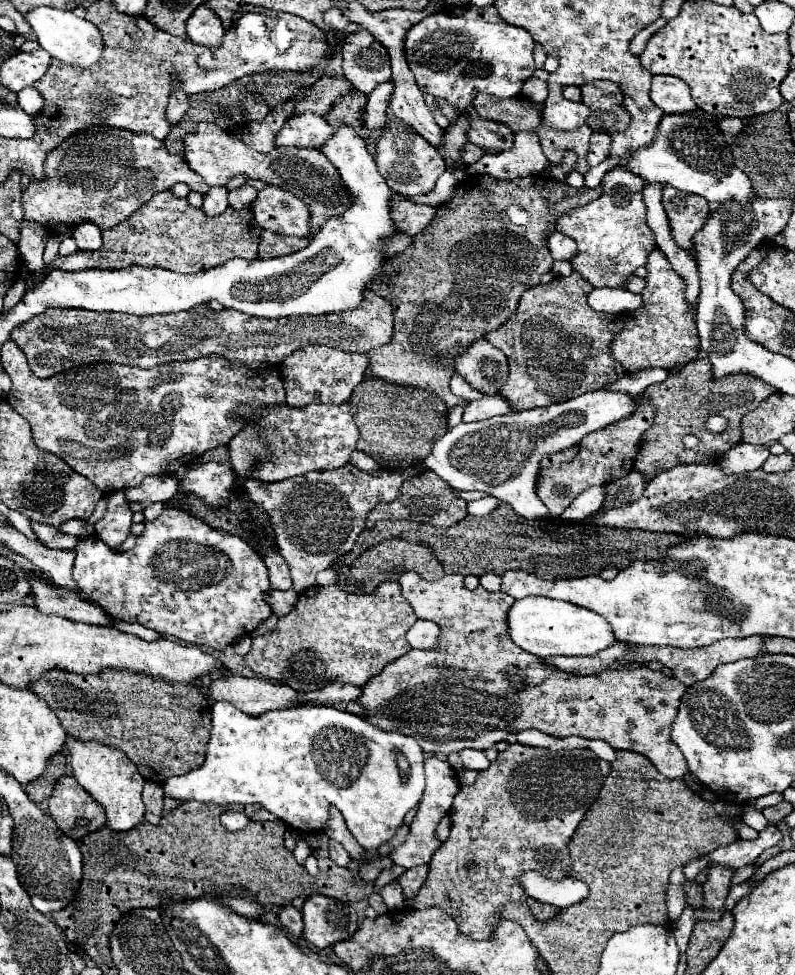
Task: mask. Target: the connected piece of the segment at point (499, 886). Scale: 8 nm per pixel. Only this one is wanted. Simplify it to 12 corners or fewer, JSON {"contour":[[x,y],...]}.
{"contour":[[509,743],[453,801],[413,909],[491,939],[611,763]]}

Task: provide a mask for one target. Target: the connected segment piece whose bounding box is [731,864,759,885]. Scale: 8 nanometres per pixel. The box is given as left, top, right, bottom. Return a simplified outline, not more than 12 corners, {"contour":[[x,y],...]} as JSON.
{"contour":[[753,864],[733,873],[733,885],[745,883],[759,866]]}

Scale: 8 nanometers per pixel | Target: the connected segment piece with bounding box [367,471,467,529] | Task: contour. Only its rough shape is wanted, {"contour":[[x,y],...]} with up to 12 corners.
{"contour":[[433,471],[405,481],[393,503],[379,503],[379,519],[409,519],[437,527],[467,517],[467,503]]}

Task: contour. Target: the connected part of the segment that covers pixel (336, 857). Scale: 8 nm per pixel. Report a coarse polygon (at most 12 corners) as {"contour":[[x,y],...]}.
{"contour":[[329,841],[329,857],[349,867],[351,857],[337,841]]}

